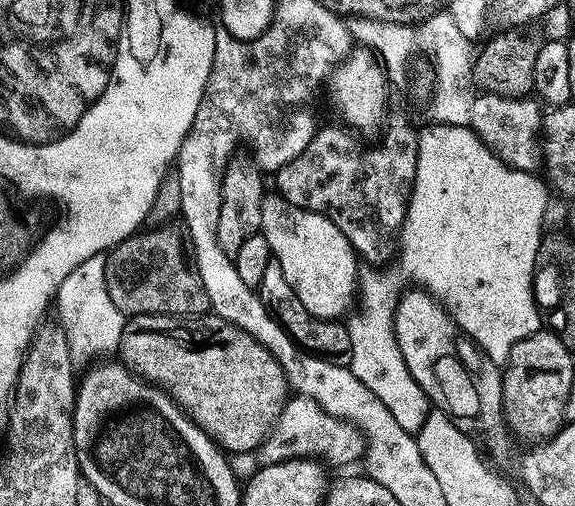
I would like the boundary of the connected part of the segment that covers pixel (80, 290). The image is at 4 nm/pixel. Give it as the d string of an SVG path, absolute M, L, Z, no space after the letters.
M100 255L100 256L94 257L93 259L85 259L85 263L80 263L80 265L78 265L78 267L75 268L75 270L69 271L69 276L65 278L65 283L61 283L61 287L59 288L59 292L57 294L57 304L59 303L59 317L57 317L57 319L58 319L58 322L63 326L64 331L67 333L67 342L69 343L69 351L71 352L71 360L76 363L82 363L82 361L87 361L87 360L88 360L87 362L90 362L92 359L95 359L95 358L90 359L90 357L95 357L105 351L114 352L115 350L118 350L119 344L121 343L121 339L123 338L123 326L125 324L125 318L121 311L117 311L117 307L113 307L113 299L109 299L109 291L107 290L107 284L105 283L105 267L106 266L107 266L106 256Z

